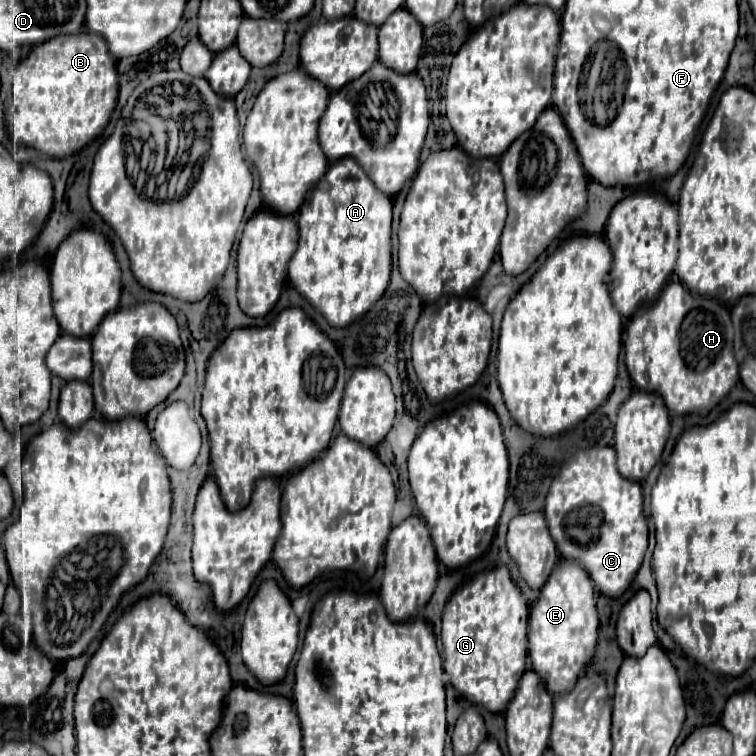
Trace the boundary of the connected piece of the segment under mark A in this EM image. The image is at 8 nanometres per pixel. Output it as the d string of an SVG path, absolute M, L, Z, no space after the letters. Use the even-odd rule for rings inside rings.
M349 157L329 165L311 197L297 213L299 247L289 261L289 281L327 319L331 327L347 327L367 313L385 293L391 275L391 199L375 189L365 171Z

